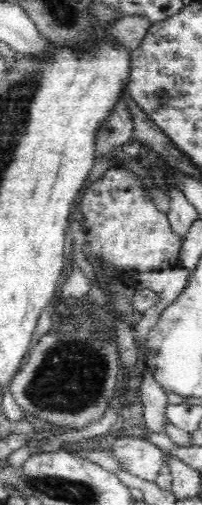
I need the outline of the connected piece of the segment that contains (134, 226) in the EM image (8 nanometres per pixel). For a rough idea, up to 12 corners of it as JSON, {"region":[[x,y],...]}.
{"region":[[124,163],[82,191],[85,256],[172,268],[182,238]]}

